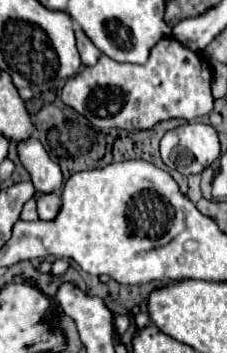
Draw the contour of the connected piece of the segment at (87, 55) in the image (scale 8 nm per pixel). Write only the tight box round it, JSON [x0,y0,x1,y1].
[75,23,99,65]

